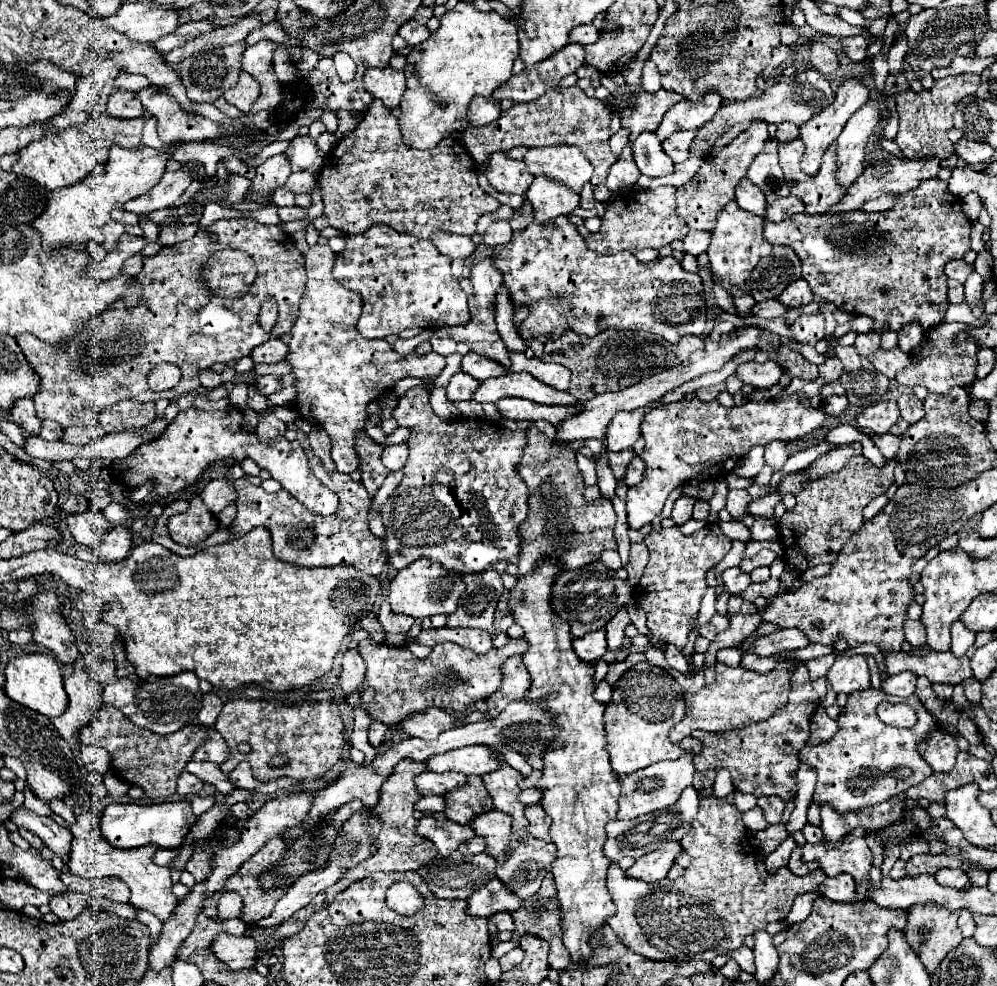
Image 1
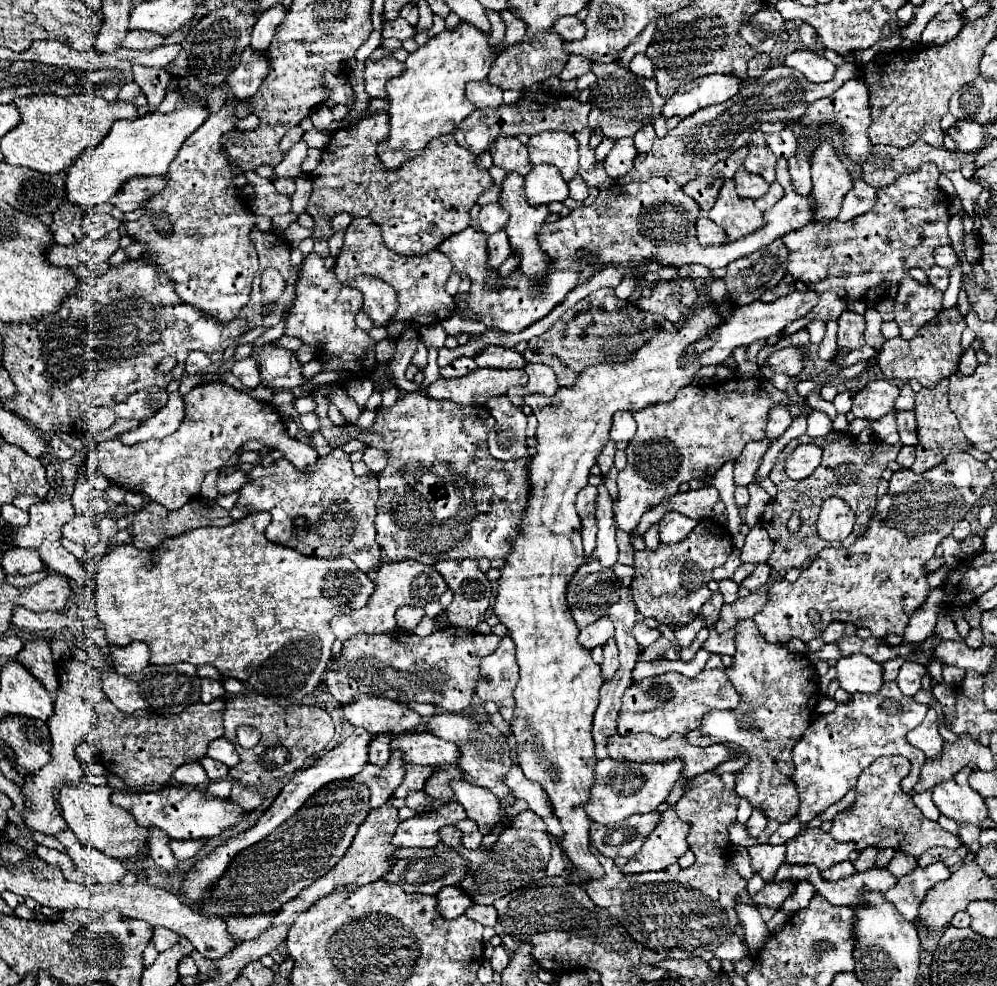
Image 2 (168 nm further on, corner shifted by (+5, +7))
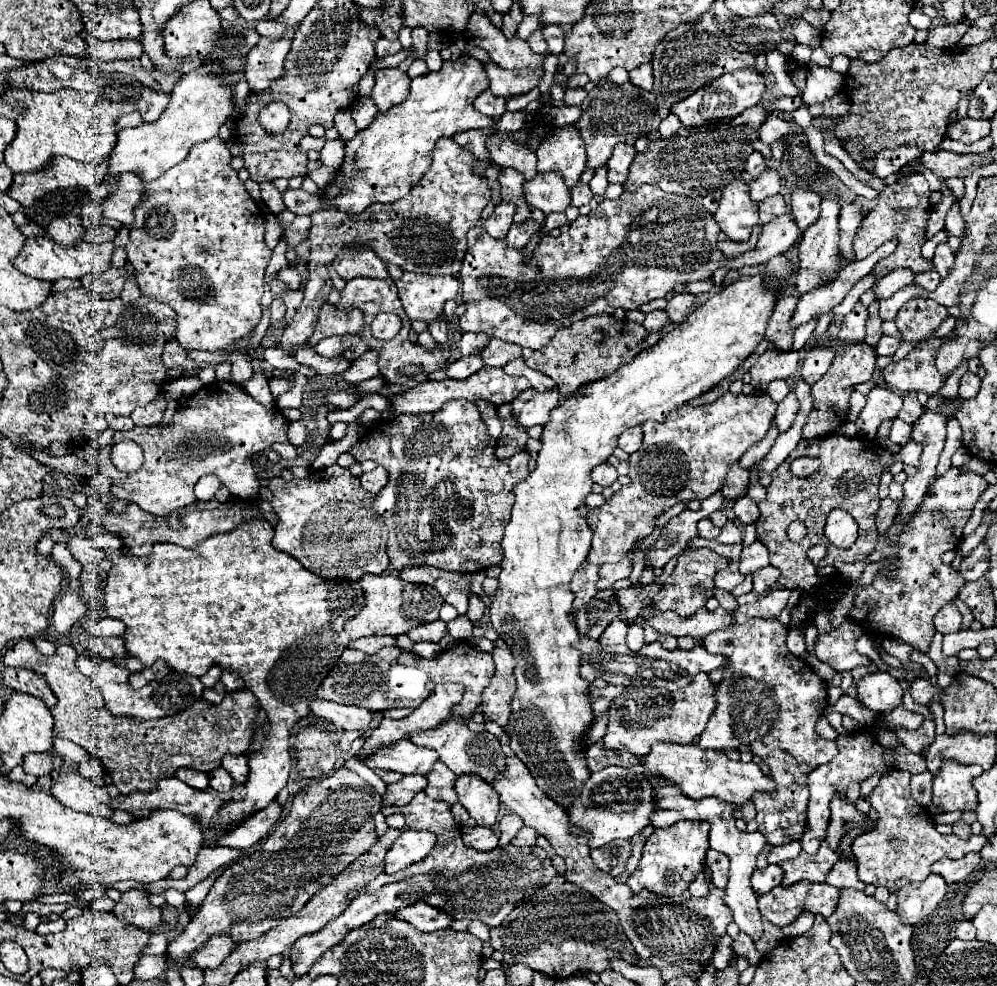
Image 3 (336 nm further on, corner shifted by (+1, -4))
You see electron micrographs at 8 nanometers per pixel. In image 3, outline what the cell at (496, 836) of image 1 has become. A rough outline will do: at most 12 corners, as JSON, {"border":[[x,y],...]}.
{"border":[[457,776],[461,806],[479,826],[495,826],[499,796],[481,776]]}

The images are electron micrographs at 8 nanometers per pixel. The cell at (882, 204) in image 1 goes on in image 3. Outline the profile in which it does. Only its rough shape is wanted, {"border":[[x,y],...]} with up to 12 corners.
{"border":[[857,204],[839,212],[839,252],[855,262],[853,236],[863,220]]}

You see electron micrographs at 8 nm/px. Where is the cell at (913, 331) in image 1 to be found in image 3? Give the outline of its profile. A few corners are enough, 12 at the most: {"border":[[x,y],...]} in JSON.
{"border":[[915,298],[895,324],[903,340],[923,340],[945,318],[945,306]]}

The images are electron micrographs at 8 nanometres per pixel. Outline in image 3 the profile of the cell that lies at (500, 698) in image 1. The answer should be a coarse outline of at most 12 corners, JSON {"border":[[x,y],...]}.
{"border":[[501,638],[493,644],[495,676],[481,708],[505,726],[515,692],[515,660]]}

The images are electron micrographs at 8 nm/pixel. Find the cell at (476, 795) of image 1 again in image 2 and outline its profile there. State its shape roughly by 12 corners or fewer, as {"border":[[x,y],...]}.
{"border":[[437,767],[425,783],[425,793],[453,801],[451,781],[463,779],[459,767]]}

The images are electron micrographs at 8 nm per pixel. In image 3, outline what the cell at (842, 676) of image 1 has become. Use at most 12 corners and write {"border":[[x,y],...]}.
{"border":[[887,672],[857,682],[859,702],[877,714],[903,702],[901,684]]}

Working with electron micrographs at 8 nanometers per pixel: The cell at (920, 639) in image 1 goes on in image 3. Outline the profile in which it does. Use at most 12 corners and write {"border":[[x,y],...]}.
{"border":[[943,606],[935,616],[941,634],[961,632],[959,610]]}

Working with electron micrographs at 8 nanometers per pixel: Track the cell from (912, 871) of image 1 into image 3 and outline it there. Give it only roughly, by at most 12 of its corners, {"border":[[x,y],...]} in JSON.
{"border":[[977,852],[959,860],[943,858],[931,872],[947,884],[963,882],[979,866]]}

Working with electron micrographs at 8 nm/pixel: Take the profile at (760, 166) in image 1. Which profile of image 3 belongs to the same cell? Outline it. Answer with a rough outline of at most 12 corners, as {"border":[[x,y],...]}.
{"border":[[751,152],[745,172],[757,178],[765,166],[765,158],[759,152]]}

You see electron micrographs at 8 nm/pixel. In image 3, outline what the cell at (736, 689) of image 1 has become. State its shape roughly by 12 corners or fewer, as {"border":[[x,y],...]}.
{"border":[[715,684],[629,688],[609,706],[603,746],[647,756],[705,730]]}

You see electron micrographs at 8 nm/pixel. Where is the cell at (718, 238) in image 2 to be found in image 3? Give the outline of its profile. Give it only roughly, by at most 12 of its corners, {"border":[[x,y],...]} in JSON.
{"border":[[761,224],[753,228],[747,242],[721,238],[717,246],[727,258],[753,250],[761,234]]}

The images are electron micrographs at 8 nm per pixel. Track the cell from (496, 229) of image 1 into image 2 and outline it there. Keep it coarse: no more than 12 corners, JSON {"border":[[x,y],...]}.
{"border":[[485,205],[479,227],[487,235],[505,229],[509,213],[501,205]]}

